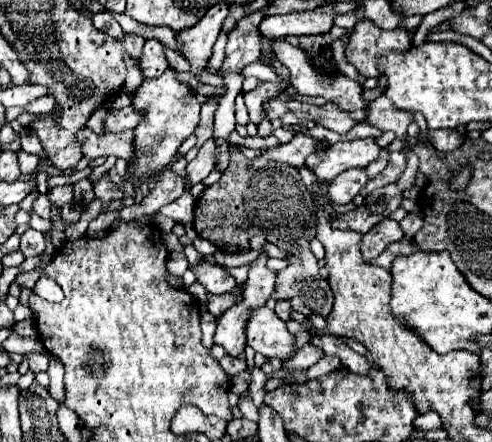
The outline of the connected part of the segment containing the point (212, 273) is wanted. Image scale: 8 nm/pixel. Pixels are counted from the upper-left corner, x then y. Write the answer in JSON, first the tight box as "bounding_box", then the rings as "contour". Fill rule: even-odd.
{"bounding_box":[190,260,236,294],"contour":[[[202,260],[202,262],[194,264],[194,266],[190,266],[190,270],[196,274],[198,282],[210,294],[226,294],[236,286],[234,276],[228,276],[226,268],[222,268],[220,264],[210,264],[208,260]]]}

